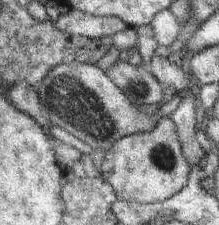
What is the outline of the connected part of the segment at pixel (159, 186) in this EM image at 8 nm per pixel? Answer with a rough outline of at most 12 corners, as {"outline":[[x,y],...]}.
{"outline":[[173,120],[104,151],[120,201],[161,203],[192,167]]}

